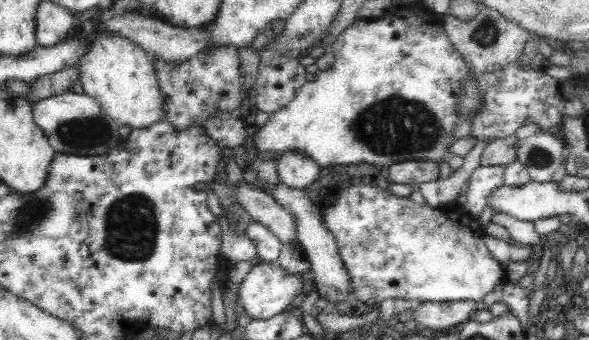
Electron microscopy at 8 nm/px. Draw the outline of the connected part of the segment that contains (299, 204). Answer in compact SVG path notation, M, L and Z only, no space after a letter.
M254 180L249 186L259 188L265 194L273 196L275 202L293 216L297 224L299 244L302 246L302 251L309 262L309 269L315 275L315 290L318 294L323 299L337 305L345 301L351 295L352 290L349 272L343 269L343 262L341 262L341 258L337 254L333 234L329 230L325 230L325 226L321 222L321 208L311 202L304 189L293 189L283 182L277 183L277 185L262 185L262 181Z

